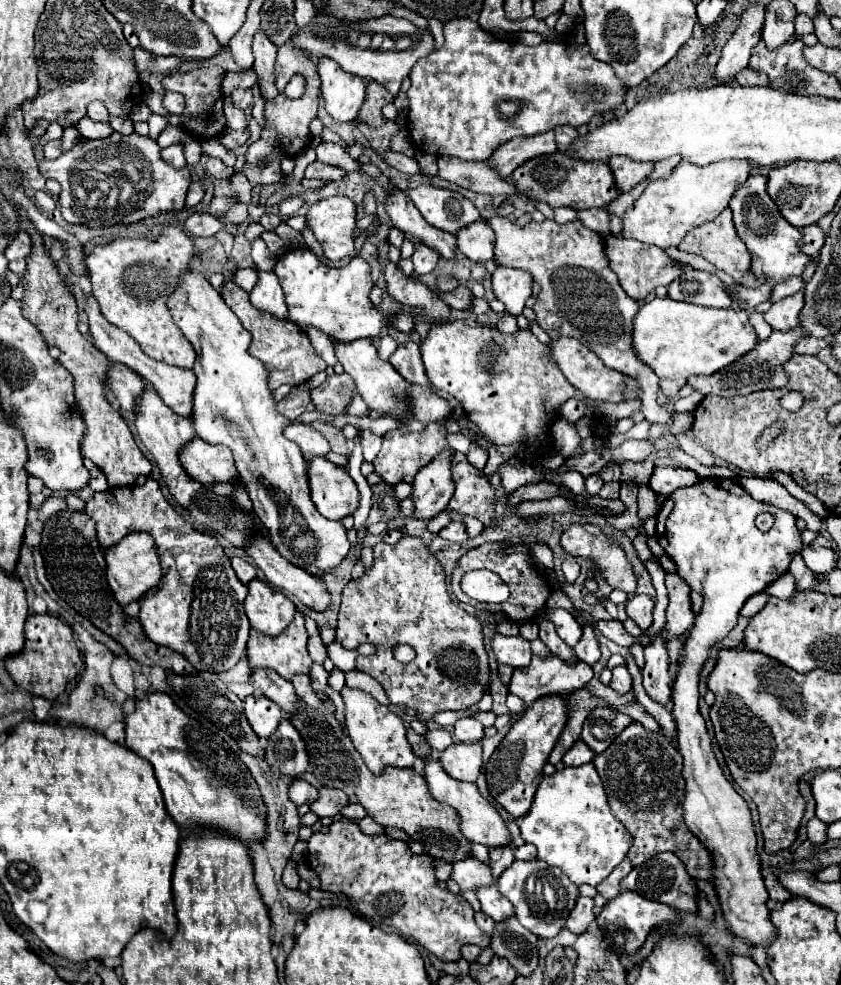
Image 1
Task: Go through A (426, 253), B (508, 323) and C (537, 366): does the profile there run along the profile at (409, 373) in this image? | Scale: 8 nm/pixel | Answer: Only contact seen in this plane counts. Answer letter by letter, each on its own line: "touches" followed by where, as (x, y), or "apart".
A: apart
B: apart
C: touches (424, 366)

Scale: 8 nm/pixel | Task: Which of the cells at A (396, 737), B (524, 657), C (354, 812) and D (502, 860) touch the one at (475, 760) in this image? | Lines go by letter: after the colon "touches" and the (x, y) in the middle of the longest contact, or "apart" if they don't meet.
A: apart
B: apart
C: apart
D: apart

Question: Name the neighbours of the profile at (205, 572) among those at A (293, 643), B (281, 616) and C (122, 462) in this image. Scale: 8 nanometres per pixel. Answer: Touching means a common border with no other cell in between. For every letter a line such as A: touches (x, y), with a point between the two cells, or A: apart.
A: touches (247, 641)
B: touches (244, 608)
C: touches (121, 485)

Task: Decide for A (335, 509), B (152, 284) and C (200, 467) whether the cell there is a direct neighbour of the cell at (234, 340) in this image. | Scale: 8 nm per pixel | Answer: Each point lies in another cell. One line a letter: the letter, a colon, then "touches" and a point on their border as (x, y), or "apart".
A: touches (313, 501)
B: touches (176, 324)
C: touches (226, 447)

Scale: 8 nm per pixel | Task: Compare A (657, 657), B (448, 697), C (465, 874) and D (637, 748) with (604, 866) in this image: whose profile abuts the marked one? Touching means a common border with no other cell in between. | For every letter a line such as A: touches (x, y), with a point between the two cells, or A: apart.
A: apart
B: apart
C: apart
D: touches (610, 808)

